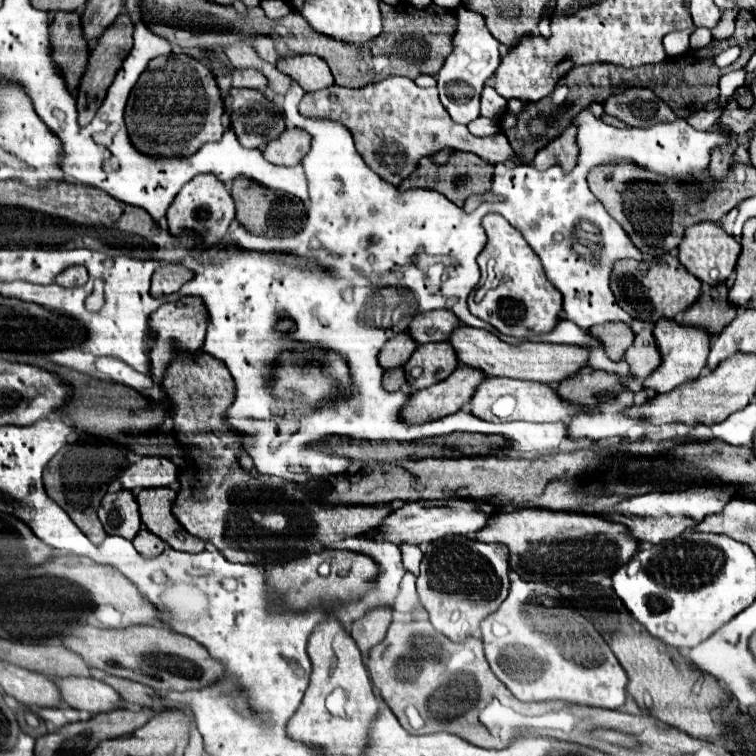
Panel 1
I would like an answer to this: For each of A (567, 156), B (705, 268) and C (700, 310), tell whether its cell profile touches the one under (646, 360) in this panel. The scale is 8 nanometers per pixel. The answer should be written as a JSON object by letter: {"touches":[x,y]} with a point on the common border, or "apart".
{"A":"apart","B":"apart","C":"apart"}

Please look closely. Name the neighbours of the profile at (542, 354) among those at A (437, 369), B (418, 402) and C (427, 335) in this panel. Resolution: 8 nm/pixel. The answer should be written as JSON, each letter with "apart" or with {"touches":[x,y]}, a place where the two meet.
{"A":{"touches":[454,351]},"B":{"touches":[474,366]},"C":{"touches":[453,331]}}

